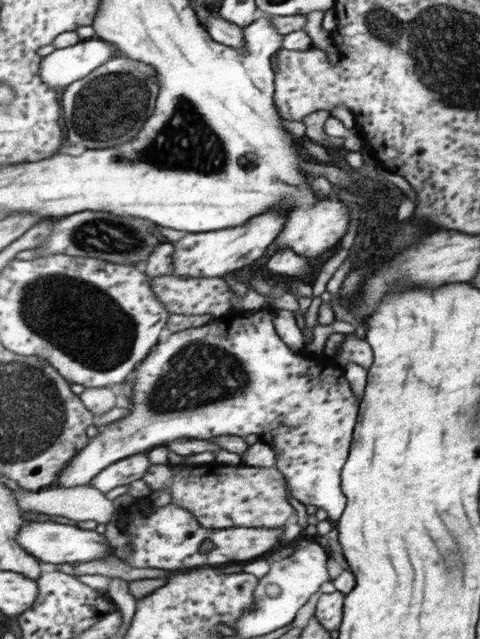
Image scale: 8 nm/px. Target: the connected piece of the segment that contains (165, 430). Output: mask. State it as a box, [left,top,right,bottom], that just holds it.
[56,307,361,523]

